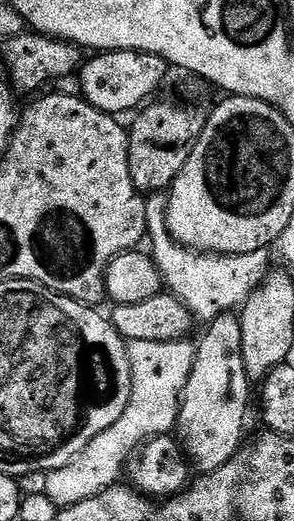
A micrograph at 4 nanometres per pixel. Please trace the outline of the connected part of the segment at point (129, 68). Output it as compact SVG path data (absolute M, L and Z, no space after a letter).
M116 49L91 57L94 58L91 61L89 58L80 70L80 93L89 105L105 113L123 115L141 110L166 81L168 66L160 55L141 53L135 49Z

